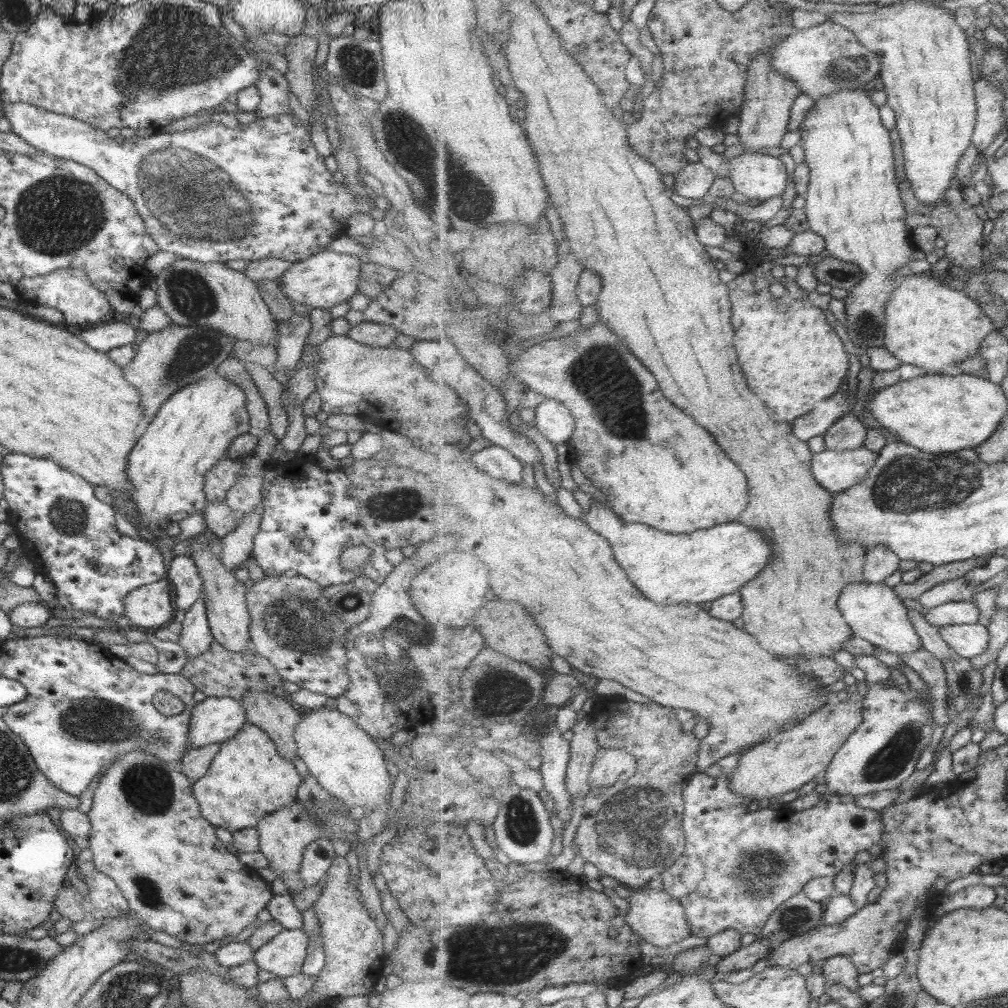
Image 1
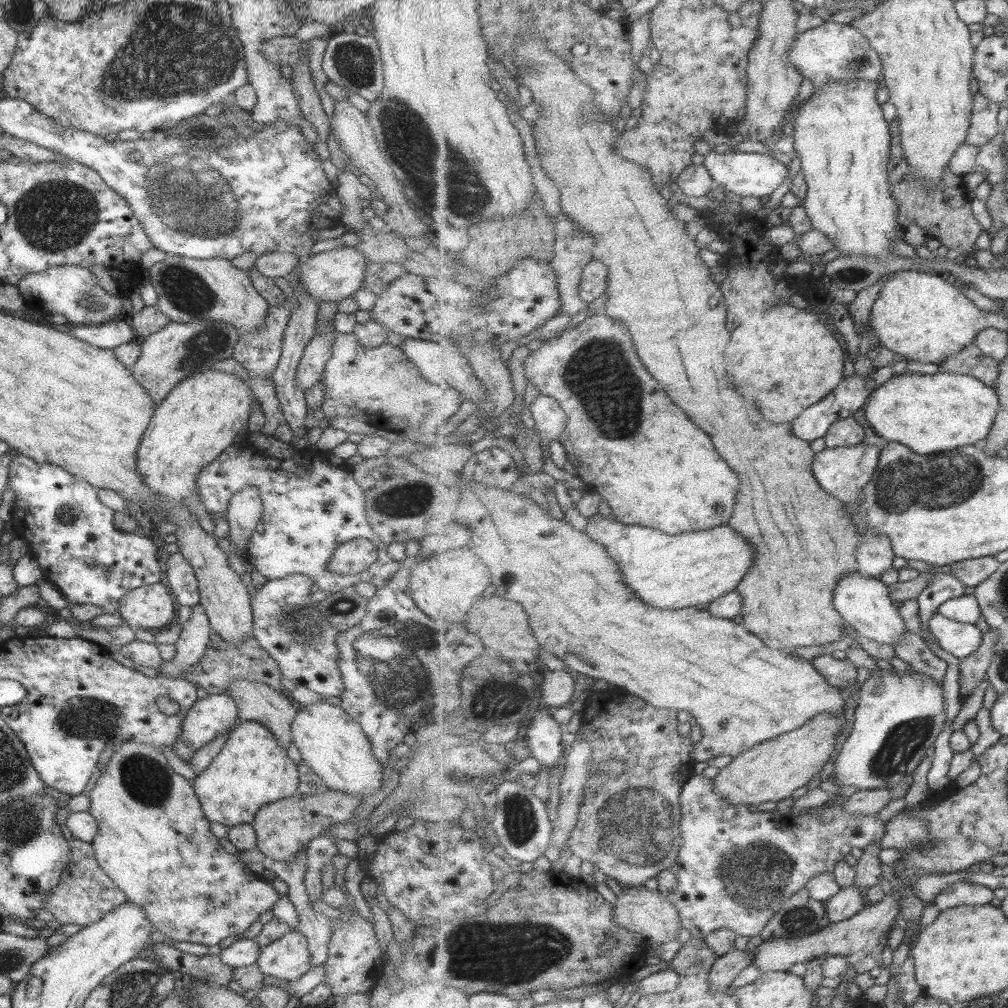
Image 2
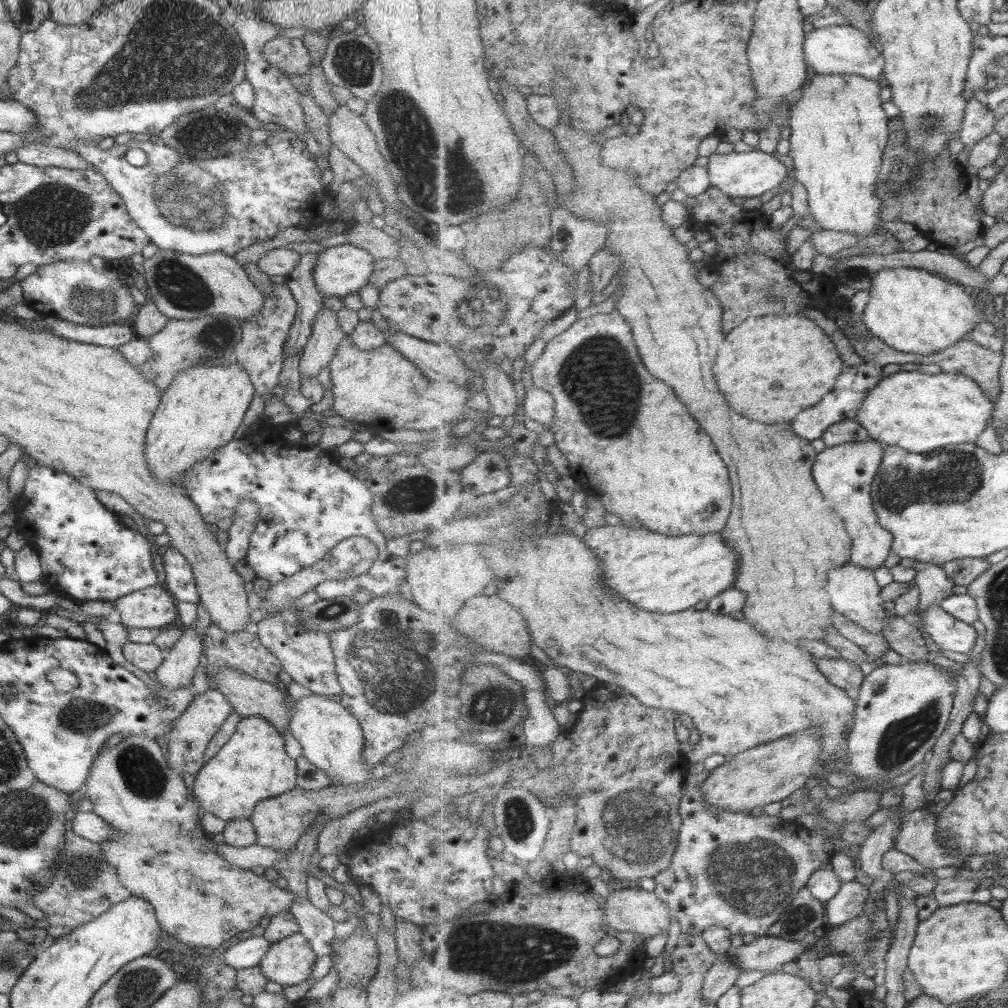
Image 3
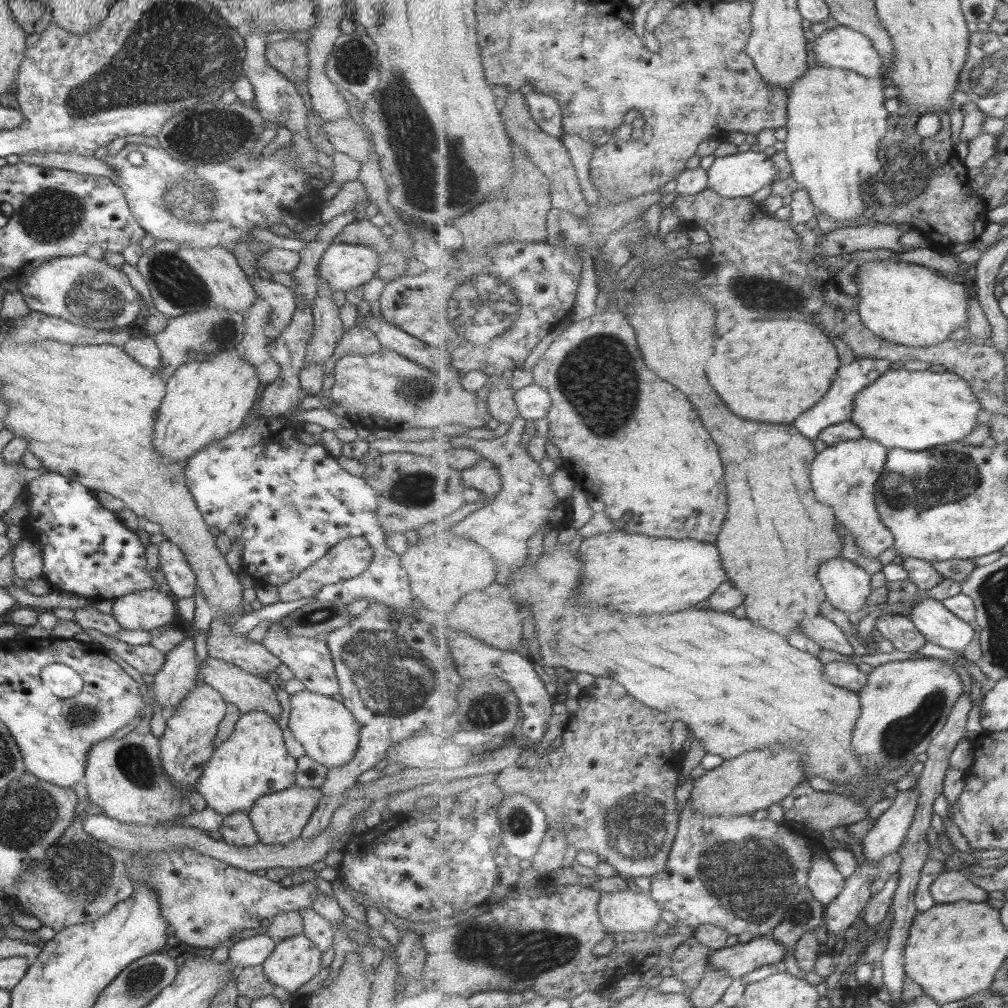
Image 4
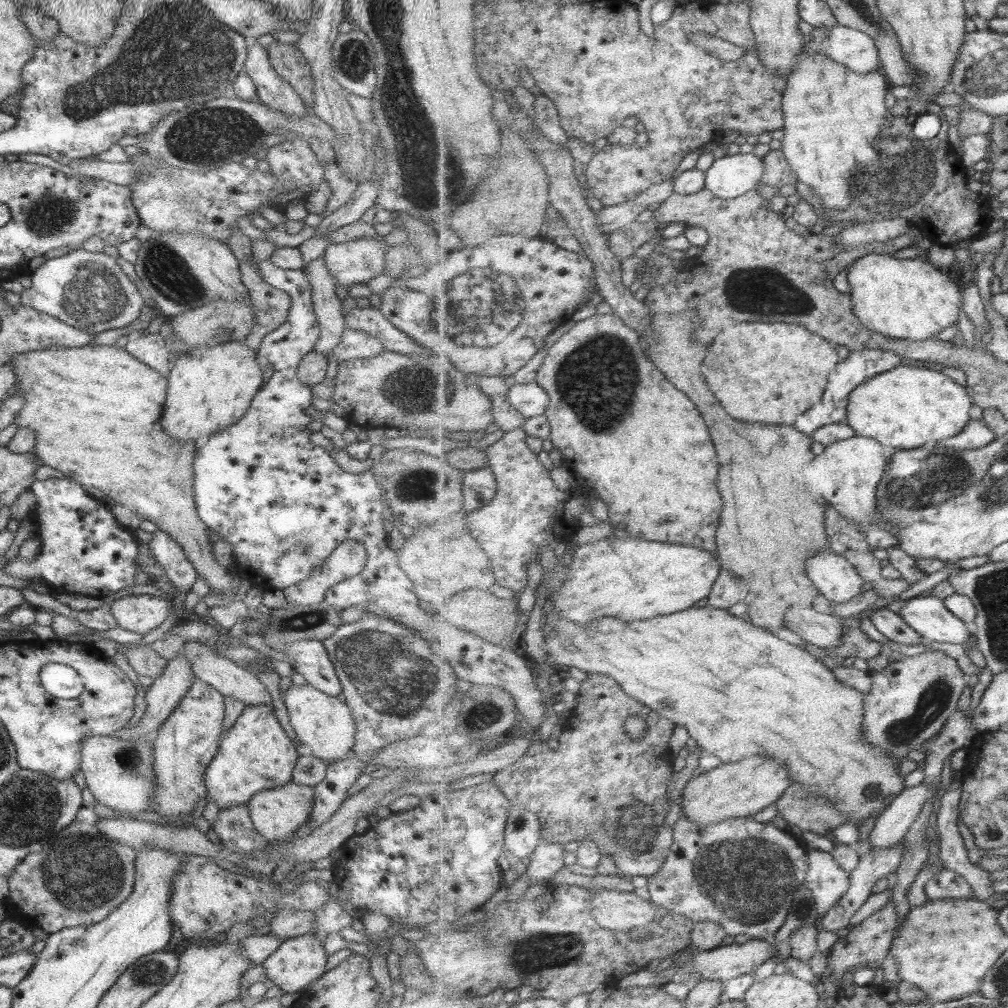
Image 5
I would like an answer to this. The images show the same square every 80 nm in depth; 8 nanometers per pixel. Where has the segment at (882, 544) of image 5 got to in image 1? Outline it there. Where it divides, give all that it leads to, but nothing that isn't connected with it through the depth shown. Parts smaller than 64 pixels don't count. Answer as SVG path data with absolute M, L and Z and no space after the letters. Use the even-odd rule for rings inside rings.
M864 446L844 451L826 448L814 454L811 470L819 485L837 495L862 484L875 467L879 455ZM888 546L869 547L863 558L865 582L882 583L897 572L901 561L902 558L899 558Z

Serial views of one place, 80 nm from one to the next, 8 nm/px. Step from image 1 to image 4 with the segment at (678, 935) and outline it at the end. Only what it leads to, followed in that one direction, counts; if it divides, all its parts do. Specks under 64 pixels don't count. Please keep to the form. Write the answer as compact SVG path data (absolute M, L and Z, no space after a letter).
M627 890L604 892L598 911L602 923L611 932L642 935L655 932L663 908L648 892Z

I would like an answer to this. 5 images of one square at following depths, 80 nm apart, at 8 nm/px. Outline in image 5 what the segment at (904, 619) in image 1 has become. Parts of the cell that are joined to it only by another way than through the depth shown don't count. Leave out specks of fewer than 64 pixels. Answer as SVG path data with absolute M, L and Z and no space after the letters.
M817 551L808 556L806 573L832 603L846 603L859 596L866 580L857 569L835 551Z

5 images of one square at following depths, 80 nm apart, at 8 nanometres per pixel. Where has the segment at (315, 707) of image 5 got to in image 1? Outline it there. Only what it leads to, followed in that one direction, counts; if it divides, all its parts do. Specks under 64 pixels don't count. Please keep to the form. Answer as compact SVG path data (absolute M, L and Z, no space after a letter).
M323 706L309 710L308 714L300 715L299 722L293 731L293 738L296 744L296 756L301 758L308 773L316 778L319 786L324 788L331 797L343 801L349 808L364 806L365 812L373 812L375 807L386 806L389 802L389 793L393 783L385 771L382 752L371 737L348 716L341 714L337 709Z

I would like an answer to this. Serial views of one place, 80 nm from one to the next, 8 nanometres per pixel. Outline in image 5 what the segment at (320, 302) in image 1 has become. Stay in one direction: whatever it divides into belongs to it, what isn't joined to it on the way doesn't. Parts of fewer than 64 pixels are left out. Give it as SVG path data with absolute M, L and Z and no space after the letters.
M361 237L327 245L323 251L323 260L329 274L338 284L366 284L383 272L384 248L381 237Z

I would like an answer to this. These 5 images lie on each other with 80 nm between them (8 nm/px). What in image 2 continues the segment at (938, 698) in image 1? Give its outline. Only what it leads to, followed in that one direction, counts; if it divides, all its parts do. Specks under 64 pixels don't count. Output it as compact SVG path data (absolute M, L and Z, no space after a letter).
M908 629L902 643L894 646L896 656L908 663L915 671L933 677L941 683L947 674L947 662L935 656L929 643L916 632Z

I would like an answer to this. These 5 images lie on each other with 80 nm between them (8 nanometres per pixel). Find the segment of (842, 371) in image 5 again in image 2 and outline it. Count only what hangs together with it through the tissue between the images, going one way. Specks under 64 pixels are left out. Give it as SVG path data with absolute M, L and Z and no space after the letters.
M852 375L845 378L831 396L807 408L807 412L795 419L795 436L809 442L824 438L834 423L853 417L853 414L865 404L867 397L873 396L876 388L873 377Z

